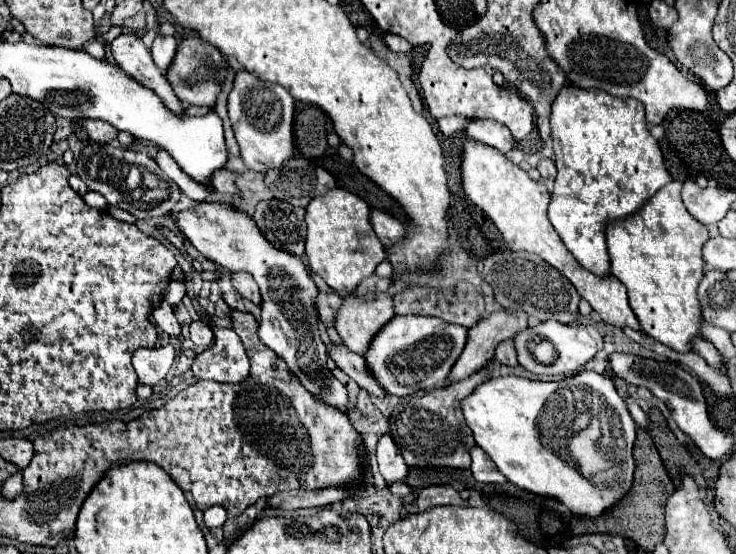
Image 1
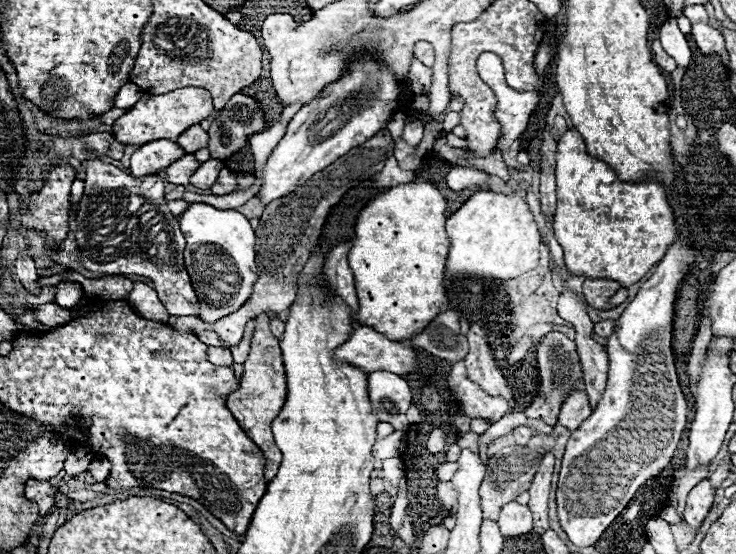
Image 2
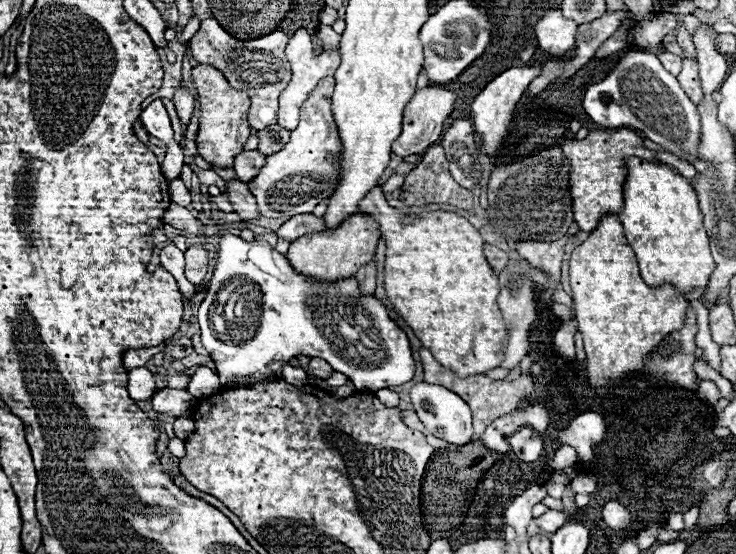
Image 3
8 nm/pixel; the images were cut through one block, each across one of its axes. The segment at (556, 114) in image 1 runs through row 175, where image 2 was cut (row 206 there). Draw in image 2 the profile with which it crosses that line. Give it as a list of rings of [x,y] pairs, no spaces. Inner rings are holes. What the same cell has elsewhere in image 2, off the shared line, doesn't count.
[[[570,128],[560,140],[556,150],[556,196],[558,208],[554,214],[554,234],[564,248],[566,268],[586,278],[608,278],[622,286],[636,284],[654,264],[662,260],[668,246],[676,240],[676,224],[672,208],[666,200],[666,190],[652,178],[638,182],[622,182],[616,172],[602,160],[586,152],[584,140],[578,130]]]

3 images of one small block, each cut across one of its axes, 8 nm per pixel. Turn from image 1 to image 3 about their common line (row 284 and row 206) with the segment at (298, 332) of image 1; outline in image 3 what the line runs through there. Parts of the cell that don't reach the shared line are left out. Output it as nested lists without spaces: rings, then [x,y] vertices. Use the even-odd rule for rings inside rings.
[[[322,78],[302,104],[300,124],[296,130],[292,130],[290,142],[284,146],[284,150],[266,156],[266,166],[252,182],[248,182],[250,192],[258,200],[262,216],[288,218],[312,212],[314,206],[318,206],[324,198],[330,198],[338,188],[342,140],[332,116],[332,92],[334,78]]]

